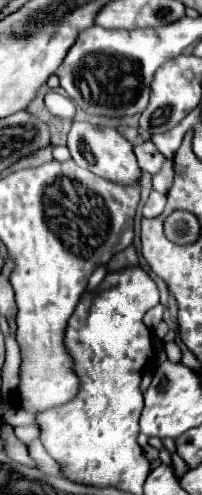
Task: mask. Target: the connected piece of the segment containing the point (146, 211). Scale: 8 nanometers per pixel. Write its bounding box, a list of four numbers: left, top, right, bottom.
[143,191,165,217]

